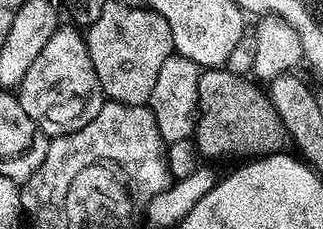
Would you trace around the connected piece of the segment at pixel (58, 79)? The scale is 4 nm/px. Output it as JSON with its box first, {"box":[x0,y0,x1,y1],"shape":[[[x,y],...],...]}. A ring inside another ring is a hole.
{"box":[18,27,106,138],"shape":[[[57,27],[46,46],[42,46],[42,54],[38,54],[30,70],[26,70],[26,78],[22,78],[18,89],[22,110],[34,118],[36,125],[49,138],[82,130],[82,126],[98,118],[98,110],[102,110],[106,103],[98,74],[94,74],[94,62],[90,62],[87,39],[81,33],[79,36],[75,27],[67,27]]]}

